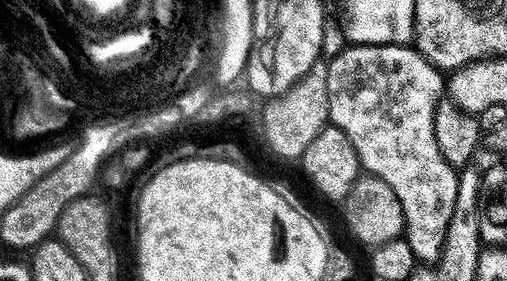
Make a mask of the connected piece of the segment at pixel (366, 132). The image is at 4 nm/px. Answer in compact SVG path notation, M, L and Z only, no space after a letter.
M349 45L344 51L331 59L327 63L329 68L329 116L331 125L337 126L342 132L346 132L346 136L354 144L354 148L360 157L361 167L371 177L378 178L385 182L397 194L398 200L402 204L402 212L405 214L406 241L410 244L410 248L414 248L414 256L417 263L420 264L436 264L441 261L444 254L444 246L447 244L448 229L451 226L452 217L455 214L455 206L458 204L460 174L458 170L450 165L443 156L439 148L438 136L435 135L436 113L441 103L446 98L446 78L441 71L435 66L428 64L428 61L421 56L420 51L407 46L353 46Z

